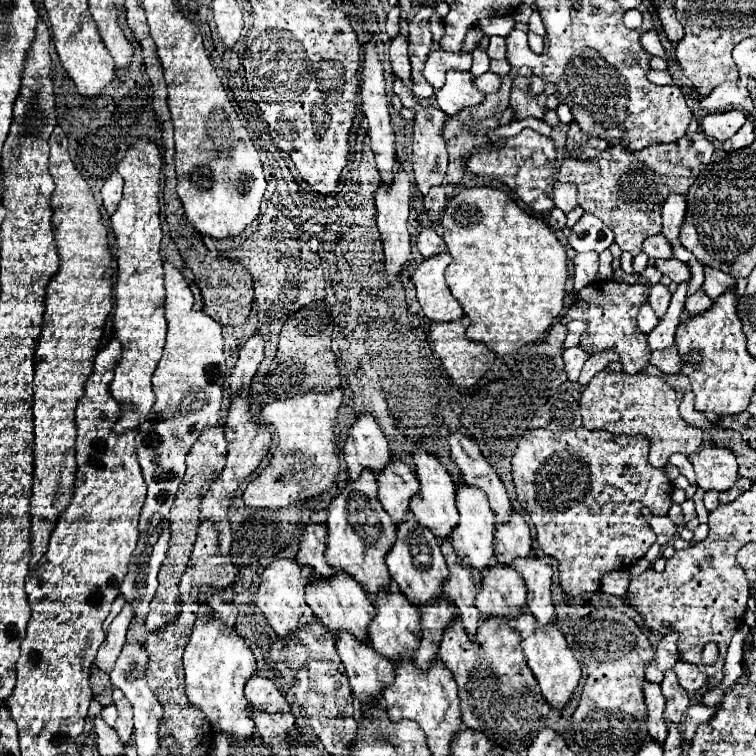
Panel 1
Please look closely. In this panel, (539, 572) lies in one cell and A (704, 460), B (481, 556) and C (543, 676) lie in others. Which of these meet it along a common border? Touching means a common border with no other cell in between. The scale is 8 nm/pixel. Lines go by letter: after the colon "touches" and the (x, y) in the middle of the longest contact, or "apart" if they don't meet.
A: apart
B: apart
C: touches (536, 620)

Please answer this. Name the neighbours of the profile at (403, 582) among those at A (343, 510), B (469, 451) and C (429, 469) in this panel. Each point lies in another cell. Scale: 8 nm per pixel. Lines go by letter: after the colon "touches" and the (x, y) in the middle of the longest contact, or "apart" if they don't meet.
A: touches (387, 554)
B: apart
C: touches (425, 527)

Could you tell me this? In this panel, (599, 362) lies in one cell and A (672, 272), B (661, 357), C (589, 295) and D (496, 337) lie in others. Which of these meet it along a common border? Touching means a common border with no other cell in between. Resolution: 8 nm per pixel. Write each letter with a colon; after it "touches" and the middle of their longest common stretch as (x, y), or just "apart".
A: apart
B: apart
C: touches (607, 350)
D: apart

